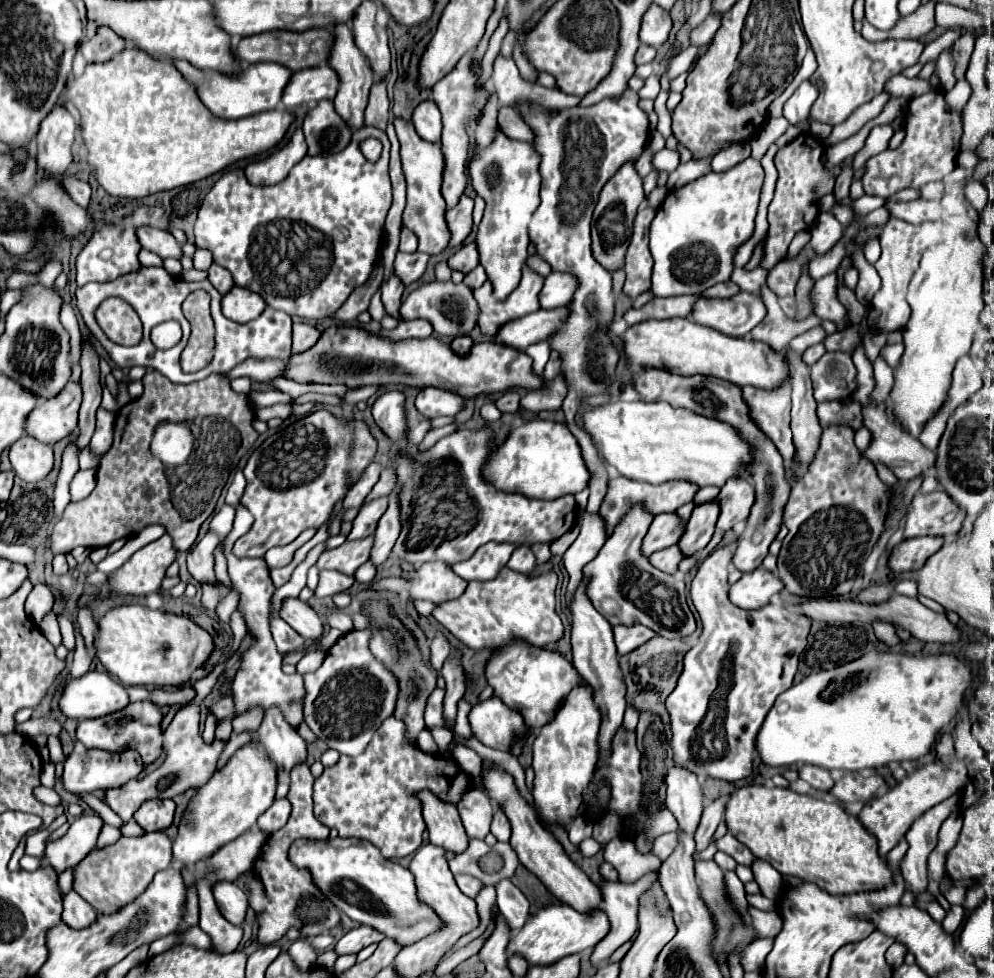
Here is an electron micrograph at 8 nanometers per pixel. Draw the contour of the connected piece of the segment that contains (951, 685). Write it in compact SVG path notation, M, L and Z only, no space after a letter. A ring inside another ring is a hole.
M874 649L866 653L866 657L828 671L812 673L798 685L784 691L776 699L758 733L758 755L764 763L774 767L810 763L828 771L862 771L900 761L916 761L918 757L930 753L940 733L944 733L944 729L952 723L966 691L972 685L972 679L974 675L966 661L952 653L916 657Z

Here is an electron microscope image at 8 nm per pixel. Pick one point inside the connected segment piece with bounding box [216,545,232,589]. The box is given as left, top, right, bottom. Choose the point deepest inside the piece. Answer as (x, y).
(221, 567)

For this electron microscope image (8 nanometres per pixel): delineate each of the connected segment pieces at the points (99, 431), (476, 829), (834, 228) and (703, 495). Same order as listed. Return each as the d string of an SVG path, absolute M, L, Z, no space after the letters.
M100 407L96 413L96 419L98 419L96 433L90 441L90 449L94 449L94 453L106 455L112 445L112 439L114 439L114 413L108 413Z
M478 787L466 791L458 801L458 813L468 837L484 839L490 833L490 821L494 815L490 797Z
M822 213L816 217L814 225L810 227L810 247L816 251L816 255L826 253L834 243L842 237L842 225L832 217L832 213Z
M700 487L698 493L694 495L694 505L702 505L702 501L710 501L718 495L718 487Z

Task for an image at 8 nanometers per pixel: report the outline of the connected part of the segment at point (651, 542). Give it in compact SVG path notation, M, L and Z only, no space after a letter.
M676 513L656 515L646 533L646 541L642 541L642 553L646 553L646 557L650 557L658 549L676 545L682 531L684 531L684 523L676 517Z

